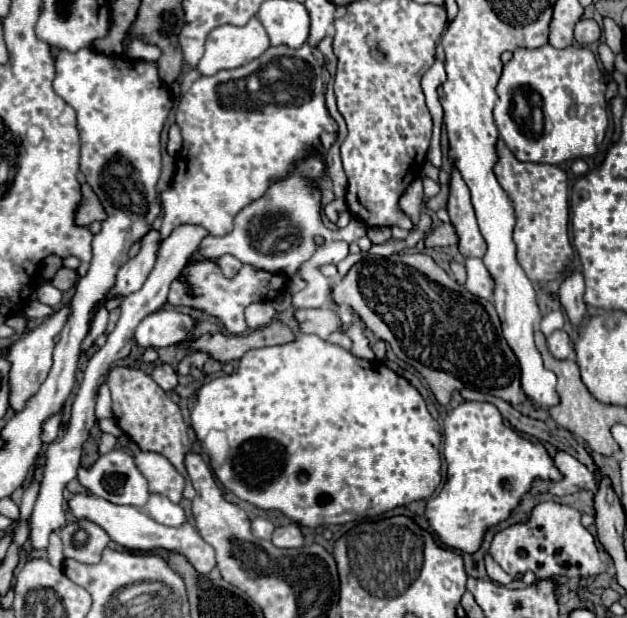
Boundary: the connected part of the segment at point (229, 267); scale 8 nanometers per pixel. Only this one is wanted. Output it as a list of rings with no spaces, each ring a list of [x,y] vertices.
[[[223,255],[223,257],[217,261],[217,265],[221,267],[221,271],[223,271],[225,277],[235,277],[243,263],[241,263],[239,259],[235,259],[233,255]]]

